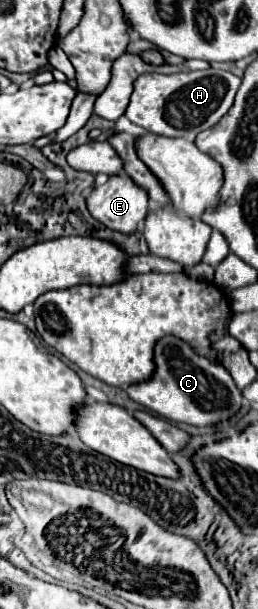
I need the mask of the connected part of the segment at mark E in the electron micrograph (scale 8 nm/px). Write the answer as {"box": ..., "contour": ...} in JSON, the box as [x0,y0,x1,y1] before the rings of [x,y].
{"box":[87,174,147,234],"contour":[[[127,174],[111,176],[103,186],[93,188],[87,208],[103,226],[121,234],[135,234],[139,222],[147,218],[147,192]]]}

